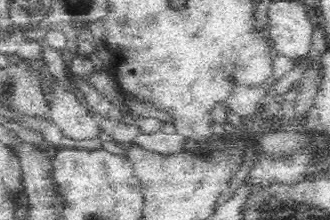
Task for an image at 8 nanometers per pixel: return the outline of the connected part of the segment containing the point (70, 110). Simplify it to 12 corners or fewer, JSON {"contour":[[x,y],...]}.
{"contour":[[58,84],[51,121],[75,141],[97,138],[95,115],[76,90]]}

